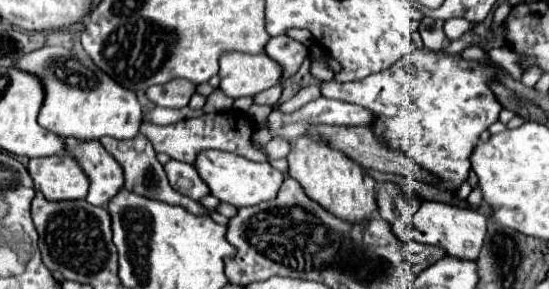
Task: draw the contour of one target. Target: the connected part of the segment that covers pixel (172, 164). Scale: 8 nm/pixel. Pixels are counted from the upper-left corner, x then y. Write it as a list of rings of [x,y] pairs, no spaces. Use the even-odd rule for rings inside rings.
[[[170,160],[164,166],[164,170],[168,174],[170,186],[176,192],[180,192],[180,194],[184,194],[184,196],[188,196],[192,200],[200,200],[202,196],[210,194],[206,190],[206,184],[200,180],[200,176],[198,176],[198,172],[194,170],[192,164],[184,164],[184,162],[178,162],[178,160]]]

